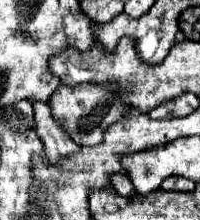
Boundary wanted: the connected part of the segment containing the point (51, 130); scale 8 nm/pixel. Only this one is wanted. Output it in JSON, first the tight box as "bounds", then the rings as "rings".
{"bounds":[34,102,78,166],"rings":[[[34,102],[34,112],[36,112],[36,122],[38,122],[36,130],[44,142],[46,158],[52,166],[56,166],[62,158],[76,152],[78,146],[74,142],[70,142],[70,138],[66,138],[66,134],[62,134],[62,126],[58,126],[58,122],[54,122],[54,118],[50,118],[48,104]]]}

